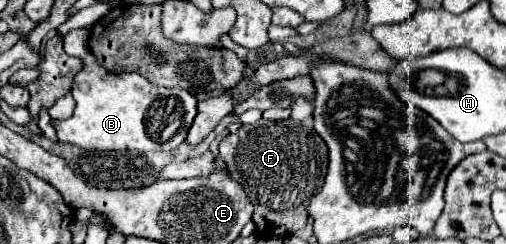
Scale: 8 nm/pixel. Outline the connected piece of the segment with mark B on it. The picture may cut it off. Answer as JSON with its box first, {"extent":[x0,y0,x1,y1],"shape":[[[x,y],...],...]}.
{"extent":[53,30,197,150],"shape":[[[71,30],[63,36],[65,52],[83,60],[81,72],[73,80],[71,94],[77,102],[75,112],[67,120],[53,120],[53,128],[61,142],[83,146],[89,150],[173,150],[177,148],[197,114],[197,100],[183,88],[165,88],[147,78],[131,74],[113,74],[97,64],[88,47],[87,30]]]}

